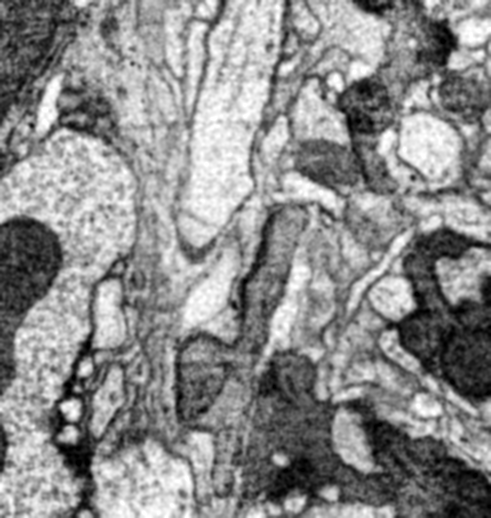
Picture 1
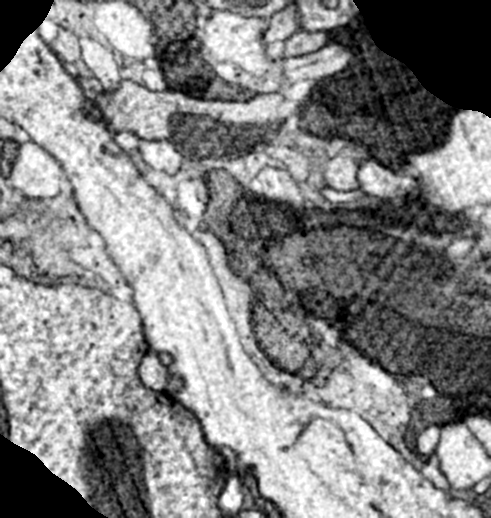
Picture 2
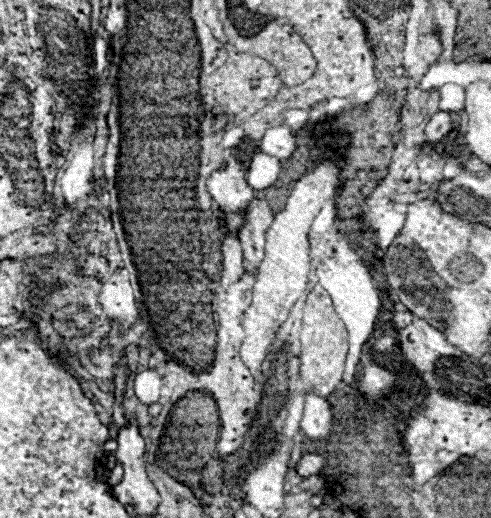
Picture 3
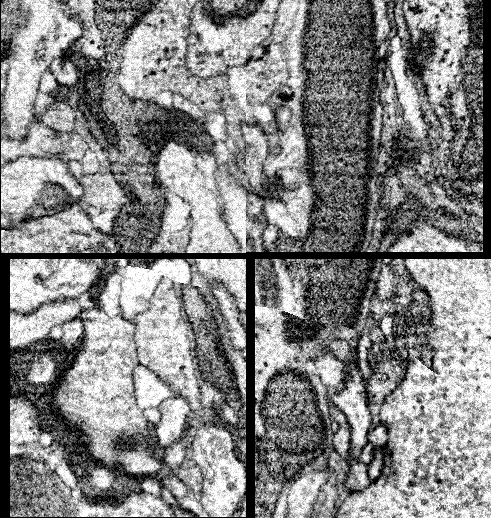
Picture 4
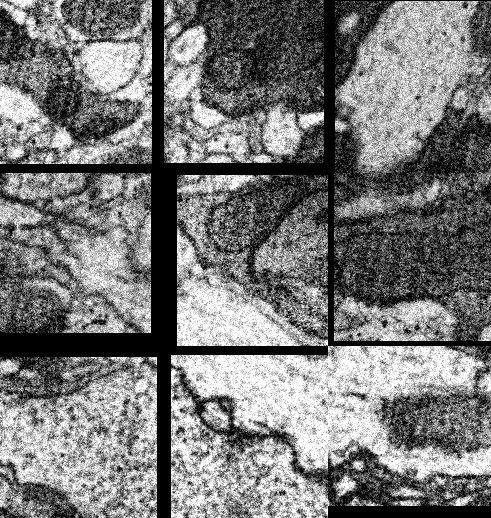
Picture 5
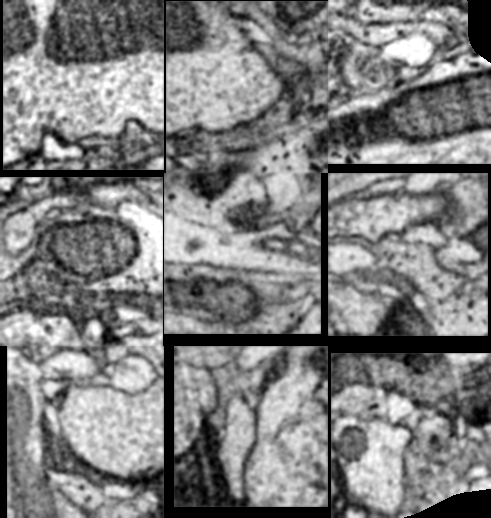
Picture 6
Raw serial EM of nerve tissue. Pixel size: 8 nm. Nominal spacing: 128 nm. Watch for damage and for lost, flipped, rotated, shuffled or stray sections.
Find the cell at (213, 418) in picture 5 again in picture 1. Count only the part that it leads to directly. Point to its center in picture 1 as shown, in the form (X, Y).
(108, 320)

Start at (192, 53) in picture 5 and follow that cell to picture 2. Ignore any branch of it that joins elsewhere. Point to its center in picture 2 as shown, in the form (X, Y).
(301, 44)

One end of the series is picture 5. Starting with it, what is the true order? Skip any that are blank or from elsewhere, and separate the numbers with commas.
5, 2, 1, 6, 4, 3

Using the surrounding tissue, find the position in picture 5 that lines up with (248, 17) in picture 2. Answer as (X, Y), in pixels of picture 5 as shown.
(124, 34)

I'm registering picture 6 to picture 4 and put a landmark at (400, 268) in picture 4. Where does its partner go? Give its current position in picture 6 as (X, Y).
(214, 129)

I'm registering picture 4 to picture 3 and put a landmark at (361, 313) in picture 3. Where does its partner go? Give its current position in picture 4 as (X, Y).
(127, 306)

